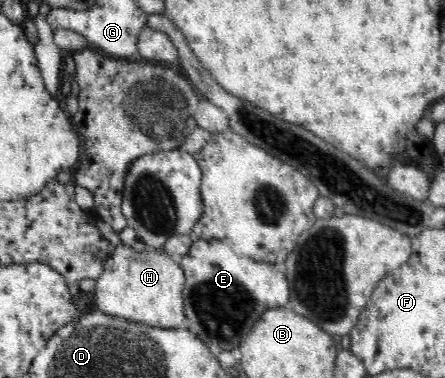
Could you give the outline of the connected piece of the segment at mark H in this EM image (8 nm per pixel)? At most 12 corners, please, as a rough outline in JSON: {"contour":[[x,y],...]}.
{"contour":[[118,244],[97,277],[106,315],[186,326],[185,273],[162,248]]}

